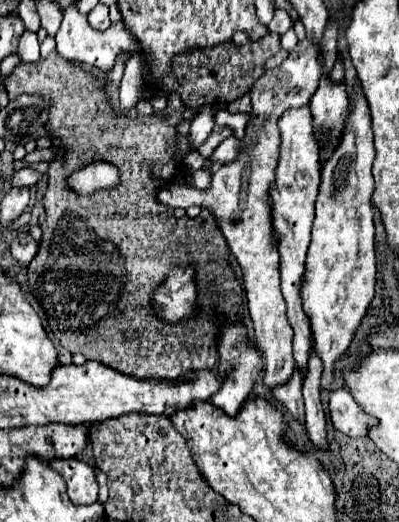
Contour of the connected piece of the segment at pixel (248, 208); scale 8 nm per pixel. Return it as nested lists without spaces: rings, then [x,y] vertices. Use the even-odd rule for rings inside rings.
[[[331,23],[327,25],[327,31],[325,31],[325,37],[319,45],[313,45],[309,39],[303,39],[297,43],[297,47],[289,53],[289,57],[275,69],[263,73],[253,89],[251,89],[251,97],[253,97],[253,109],[251,109],[251,115],[255,117],[253,123],[247,125],[247,139],[243,141],[243,153],[237,161],[229,163],[229,165],[223,165],[215,171],[213,175],[213,181],[211,181],[211,191],[195,191],[193,187],[189,185],[167,185],[163,189],[157,191],[157,199],[159,203],[163,205],[169,205],[169,207],[191,207],[191,205],[199,205],[199,207],[209,207],[217,217],[219,217],[219,223],[223,227],[223,235],[231,247],[231,251],[235,253],[241,269],[243,269],[243,279],[245,279],[245,289],[247,289],[247,299],[249,299],[249,313],[251,313],[251,319],[253,319],[253,325],[255,325],[255,343],[257,343],[257,349],[265,355],[265,377],[263,377],[263,383],[269,387],[269,389],[275,389],[283,383],[287,383],[295,371],[295,359],[293,359],[293,345],[291,345],[291,339],[293,339],[293,329],[291,325],[287,323],[287,317],[285,317],[285,301],[281,297],[281,289],[279,289],[279,253],[277,253],[277,247],[271,243],[271,227],[273,227],[273,217],[271,217],[271,197],[267,195],[267,183],[271,183],[271,175],[275,175],[275,167],[277,167],[277,159],[279,159],[279,129],[277,129],[277,117],[289,109],[289,107],[301,107],[301,105],[307,105],[311,95],[315,93],[315,87],[319,85],[319,75],[323,75],[323,71],[327,71],[325,67],[331,67],[337,59],[337,27],[339,23]],[[319,51],[323,51],[325,55],[325,67],[319,63]]]

